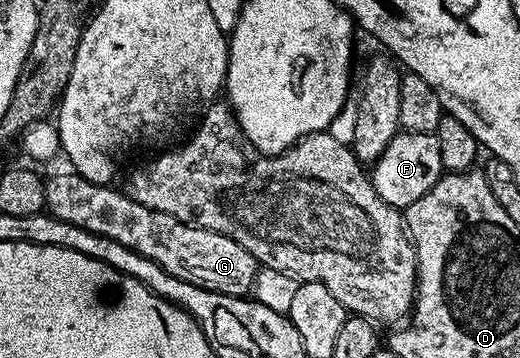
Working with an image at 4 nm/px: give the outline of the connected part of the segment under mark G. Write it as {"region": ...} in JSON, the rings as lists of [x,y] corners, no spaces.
{"region":[[[67,171],[60,175],[47,175],[43,184],[45,207],[53,217],[69,225],[89,229],[89,233],[121,241],[121,245],[157,261],[161,269],[173,273],[173,277],[181,281],[226,295],[247,297],[252,294],[260,264],[256,263],[253,253],[249,253],[249,249],[241,249],[237,241],[221,233],[177,221],[177,217],[169,217],[169,213],[161,213],[133,201],[122,190],[114,191],[114,186],[90,183],[85,177]]]}

